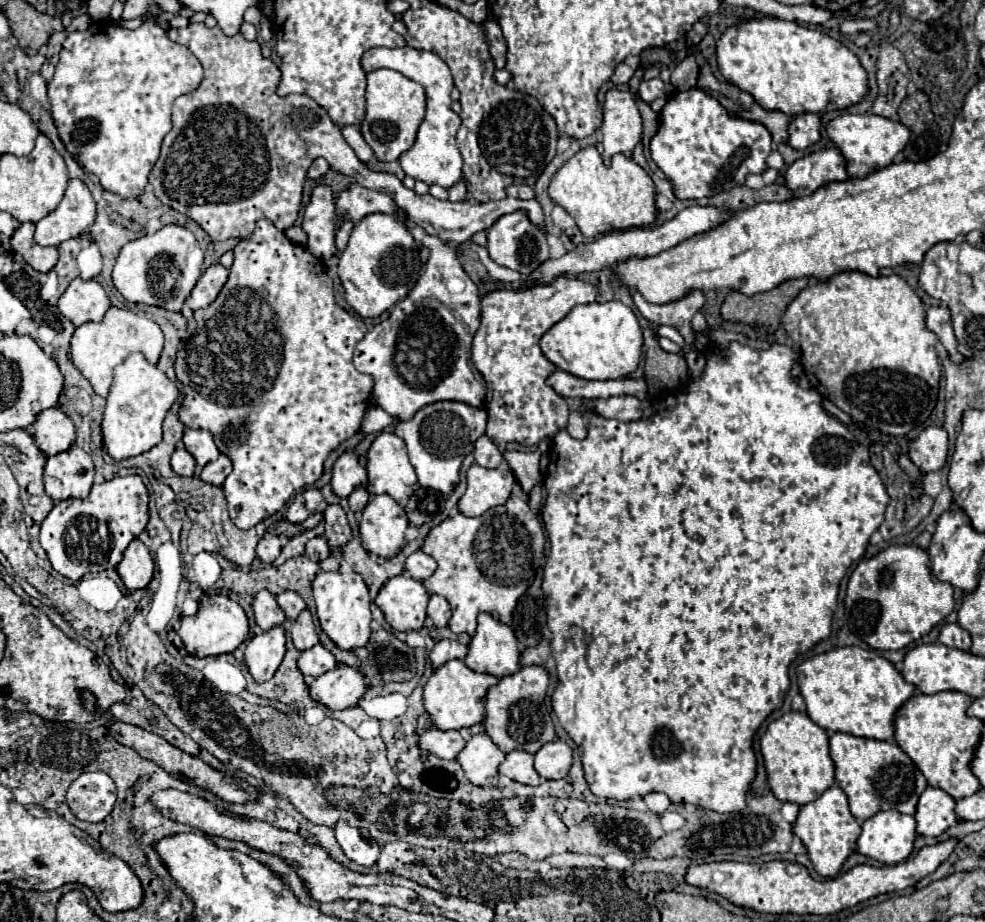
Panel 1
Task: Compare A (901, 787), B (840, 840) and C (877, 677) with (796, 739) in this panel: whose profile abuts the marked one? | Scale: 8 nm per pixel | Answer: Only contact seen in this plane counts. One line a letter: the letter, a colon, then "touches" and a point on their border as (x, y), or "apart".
A: touches (831, 759)
B: touches (818, 795)
C: touches (816, 723)

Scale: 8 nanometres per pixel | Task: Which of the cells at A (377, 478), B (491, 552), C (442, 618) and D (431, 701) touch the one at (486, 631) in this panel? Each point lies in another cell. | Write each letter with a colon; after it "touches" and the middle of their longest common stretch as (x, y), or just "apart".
A: apart
B: touches (491, 615)
C: apart
D: touches (478, 671)

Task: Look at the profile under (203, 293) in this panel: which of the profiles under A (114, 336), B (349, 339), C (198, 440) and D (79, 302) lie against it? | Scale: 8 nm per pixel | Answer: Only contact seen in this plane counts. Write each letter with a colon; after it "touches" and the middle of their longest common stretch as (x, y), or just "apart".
A: apart
B: touches (217, 294)
C: apart
D: apart

